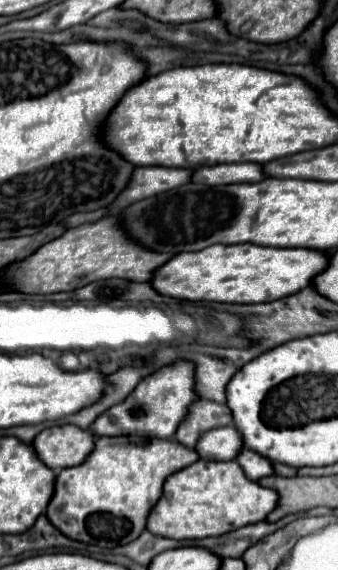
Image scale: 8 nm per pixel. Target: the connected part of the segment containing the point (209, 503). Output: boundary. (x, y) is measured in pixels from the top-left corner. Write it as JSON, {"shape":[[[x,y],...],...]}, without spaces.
{"shape":[[[202,461],[172,473],[164,481],[160,501],[148,515],[146,529],[160,537],[170,539],[204,539],[218,537],[238,527],[264,521],[276,507],[278,495],[272,489],[260,487],[246,479],[236,461]]]}

